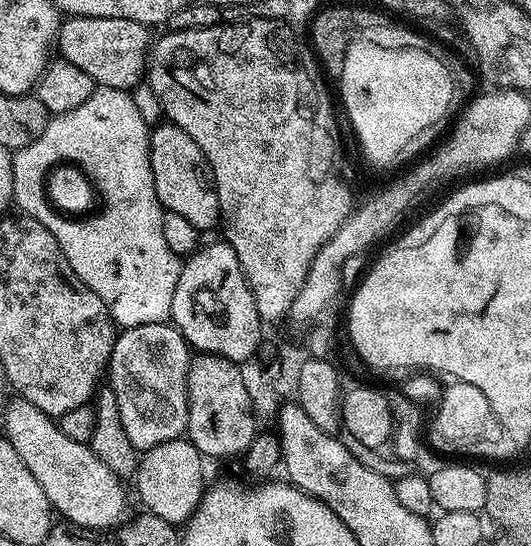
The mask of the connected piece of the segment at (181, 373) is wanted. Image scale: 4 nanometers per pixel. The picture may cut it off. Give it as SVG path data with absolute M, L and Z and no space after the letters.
M171 322L126 328L116 337L106 380L118 402L126 438L141 453L162 442L181 439L188 431L188 352L190 345Z

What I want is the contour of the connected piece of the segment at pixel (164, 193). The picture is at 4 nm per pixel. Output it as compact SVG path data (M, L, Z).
M161 122L151 129L152 153L150 166L154 170L154 190L165 212L179 214L198 230L220 224L218 194L212 181L212 171L194 138L178 125Z

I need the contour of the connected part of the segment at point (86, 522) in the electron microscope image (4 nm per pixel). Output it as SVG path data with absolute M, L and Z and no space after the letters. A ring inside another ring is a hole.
M12 398L4 412L3 435L13 444L27 469L49 499L51 507L61 512L63 519L84 528L108 530L121 521L124 492L119 477L100 460L91 447L62 434L59 423L38 406Z

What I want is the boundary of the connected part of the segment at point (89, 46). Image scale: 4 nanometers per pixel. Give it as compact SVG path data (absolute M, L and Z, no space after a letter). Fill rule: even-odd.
M73 16L60 26L58 52L74 66L79 66L96 85L102 88L131 90L145 79L150 59L149 25L130 18L86 18Z

